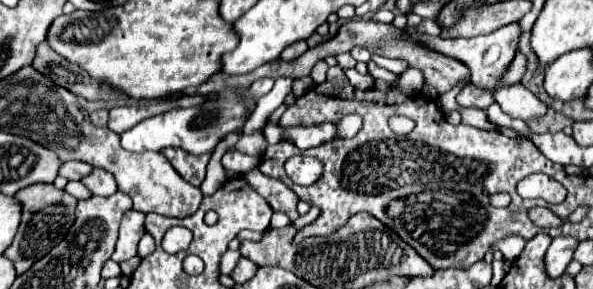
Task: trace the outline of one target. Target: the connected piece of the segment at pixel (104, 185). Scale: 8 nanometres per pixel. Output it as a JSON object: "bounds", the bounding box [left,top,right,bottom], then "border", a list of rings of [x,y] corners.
{"bounds":[82,168,118,196],"border":[[[94,168],[94,172],[88,178],[84,178],[82,184],[96,196],[110,196],[118,190],[112,174],[108,174],[106,170],[100,170],[100,168]]]}

